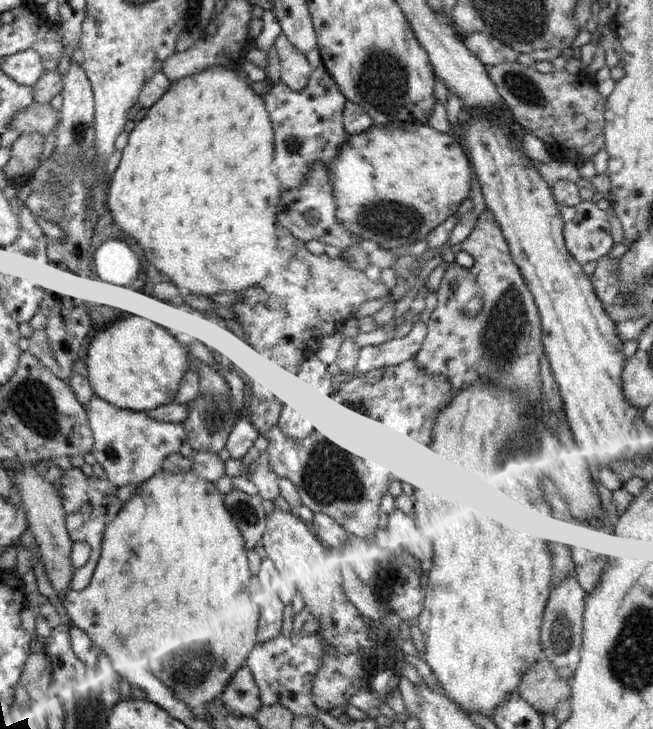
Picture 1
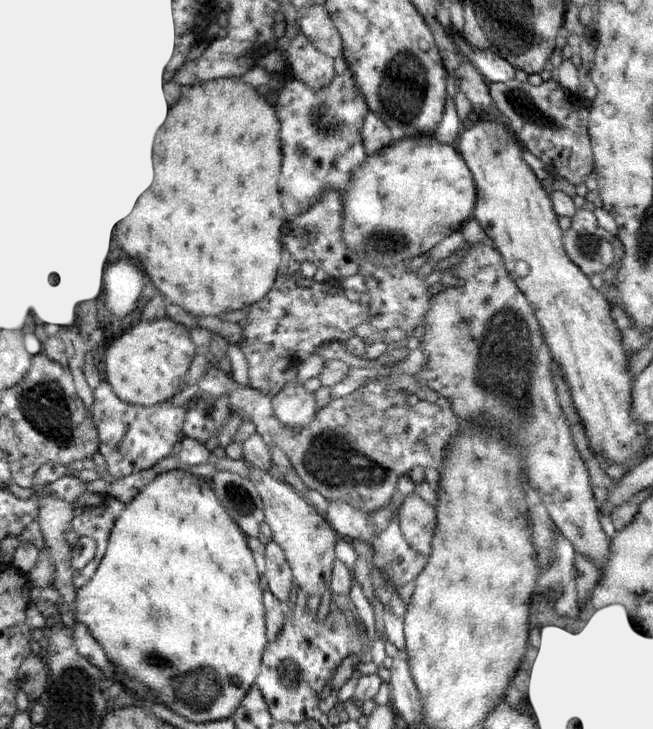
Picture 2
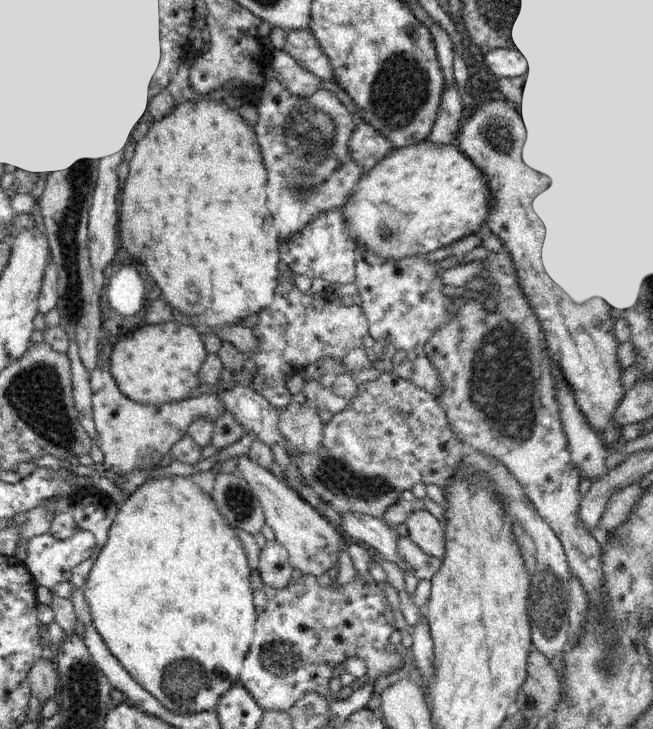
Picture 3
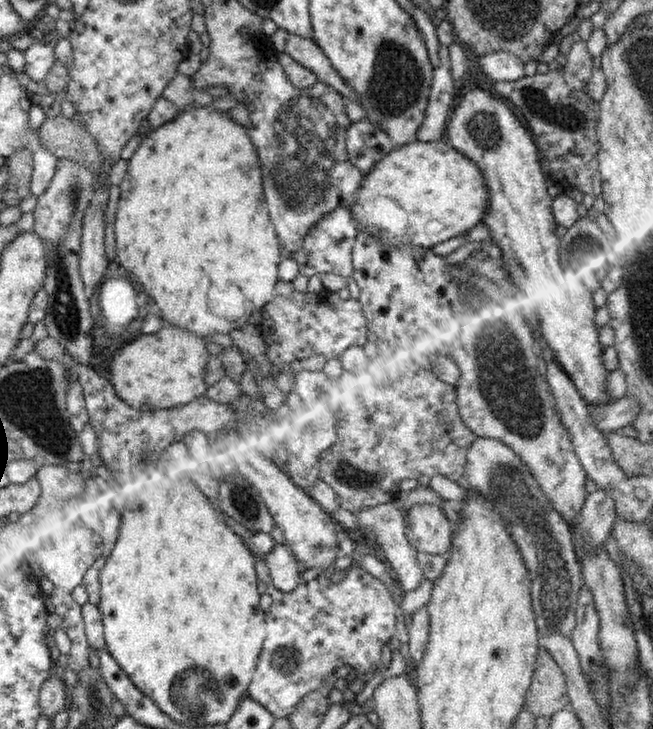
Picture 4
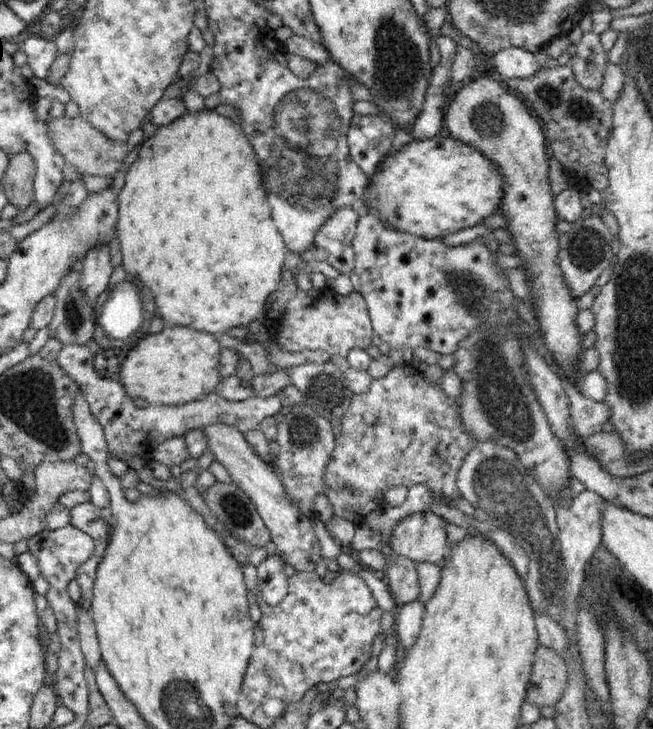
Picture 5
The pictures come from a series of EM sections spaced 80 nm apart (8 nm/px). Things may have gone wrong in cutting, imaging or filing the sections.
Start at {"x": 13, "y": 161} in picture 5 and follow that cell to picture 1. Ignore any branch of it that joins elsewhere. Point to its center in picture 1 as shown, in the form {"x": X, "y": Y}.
{"x": 27, "y": 149}

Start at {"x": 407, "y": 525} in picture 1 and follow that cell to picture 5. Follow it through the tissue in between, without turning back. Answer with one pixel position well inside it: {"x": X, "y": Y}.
{"x": 421, "y": 537}

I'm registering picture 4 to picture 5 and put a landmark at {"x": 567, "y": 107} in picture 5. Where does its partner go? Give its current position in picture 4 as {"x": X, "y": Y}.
{"x": 555, "y": 111}

